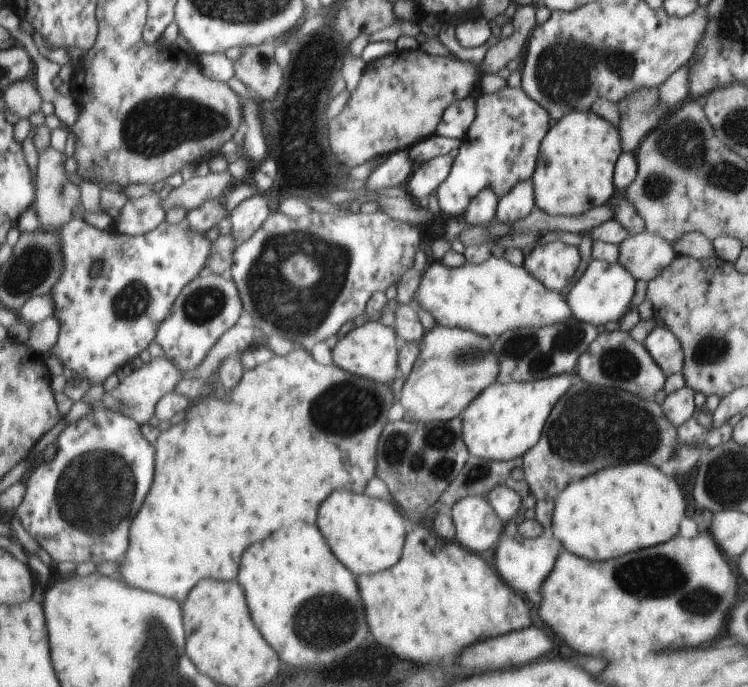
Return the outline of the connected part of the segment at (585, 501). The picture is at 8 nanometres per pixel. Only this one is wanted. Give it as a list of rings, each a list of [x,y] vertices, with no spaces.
[[[636,462],[601,469],[581,478],[579,482],[571,482],[555,502],[553,521],[546,533],[561,542],[563,551],[571,552],[579,558],[611,561],[624,554],[634,553],[633,550],[649,548],[671,540],[677,534],[677,524],[683,520],[683,516],[685,504],[677,482],[671,476],[665,476],[655,465]]]

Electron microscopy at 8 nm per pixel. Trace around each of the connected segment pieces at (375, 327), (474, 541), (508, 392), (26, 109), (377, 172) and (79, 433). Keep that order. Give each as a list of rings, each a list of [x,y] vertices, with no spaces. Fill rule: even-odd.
[[[373,319],[359,321],[347,334],[331,347],[332,364],[343,370],[379,384],[390,384],[397,370],[397,348],[395,334],[391,328]]]
[[[465,496],[449,510],[455,540],[471,552],[485,552],[497,542],[501,522],[482,496]]]
[[[573,372],[527,382],[495,381],[482,390],[461,413],[461,440],[470,457],[509,462],[519,458],[538,440],[553,404],[571,386]]]
[[[29,80],[11,84],[4,92],[4,101],[8,108],[19,118],[31,118],[41,110],[41,94],[37,86]]]
[[[409,147],[387,155],[385,161],[379,163],[367,176],[363,189],[367,188],[367,190],[375,192],[381,188],[391,188],[406,182],[415,168],[414,163],[407,156],[407,150]]]
[[[99,408],[94,414],[83,417],[77,422],[73,422],[63,430],[57,440],[56,455],[49,462],[41,462],[32,467],[32,473],[25,482],[27,484],[27,492],[23,504],[15,511],[16,516],[20,519],[22,526],[28,531],[28,534],[42,547],[51,557],[52,562],[74,562],[75,565],[81,562],[100,563],[102,560],[120,561],[127,554],[130,548],[130,528],[133,524],[133,517],[142,509],[146,500],[147,492],[151,490],[151,482],[153,478],[153,446],[149,444],[149,440],[143,436],[141,425],[135,422],[134,418],[123,416],[118,412],[113,412],[107,408]]]

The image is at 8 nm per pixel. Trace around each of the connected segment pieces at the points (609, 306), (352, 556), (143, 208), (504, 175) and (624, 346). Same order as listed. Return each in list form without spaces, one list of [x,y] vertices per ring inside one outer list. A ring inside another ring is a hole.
[[[590,259],[583,274],[566,294],[571,316],[594,327],[603,326],[607,322],[618,322],[624,312],[631,308],[631,300],[635,294],[635,281],[620,264]]]
[[[334,491],[319,505],[315,526],[325,539],[333,556],[355,575],[381,572],[395,565],[403,546],[403,518],[389,504],[363,493]]]
[[[150,194],[138,198],[129,198],[119,215],[116,217],[115,229],[129,236],[141,236],[153,230],[164,220],[164,213],[161,208],[157,194]]]
[[[505,86],[493,93],[476,95],[474,101],[473,122],[460,139],[449,174],[435,189],[439,213],[445,216],[461,218],[469,202],[483,188],[489,188],[498,199],[517,182],[530,178],[539,143],[549,130],[546,109],[521,88]]]
[[[623,330],[597,333],[587,346],[587,350],[579,354],[575,374],[585,382],[627,391],[647,400],[653,400],[657,390],[661,390],[665,384],[662,369],[651,358],[651,355],[647,354],[646,347],[640,342],[635,342],[630,333]]]

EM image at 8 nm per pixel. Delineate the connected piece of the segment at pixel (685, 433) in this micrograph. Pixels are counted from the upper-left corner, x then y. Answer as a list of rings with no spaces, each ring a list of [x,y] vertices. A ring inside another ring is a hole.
[[[688,418],[677,427],[678,444],[699,444],[711,448],[730,440],[732,428],[728,423],[713,430],[703,428],[695,418]]]

